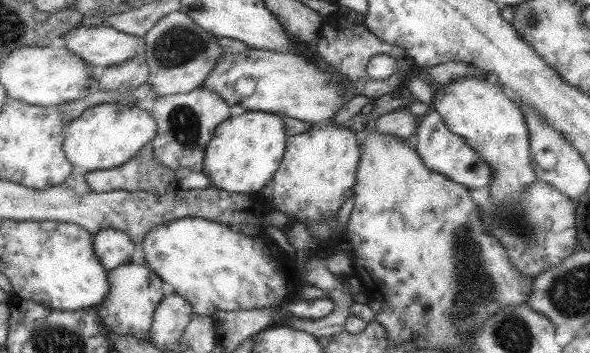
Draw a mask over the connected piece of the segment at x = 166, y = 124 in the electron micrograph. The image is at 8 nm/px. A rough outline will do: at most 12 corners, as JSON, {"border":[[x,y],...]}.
{"border":[[202,87],[156,97],[155,159],[202,173],[208,142],[233,113]]}

